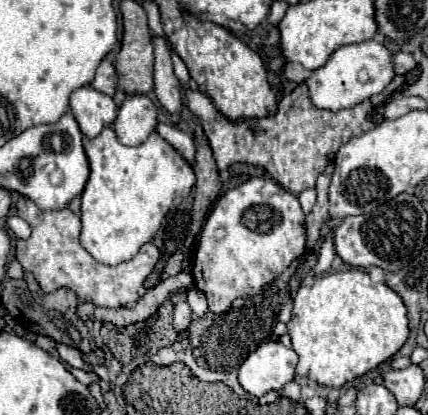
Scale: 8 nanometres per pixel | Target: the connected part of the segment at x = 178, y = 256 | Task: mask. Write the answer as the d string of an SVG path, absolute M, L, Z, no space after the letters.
M180 251L180 253L174 253L170 259L168 259L168 263L166 263L166 267L164 267L164 275L166 277L172 277L172 275L178 275L180 271L182 271L182 259L184 259L184 251Z

